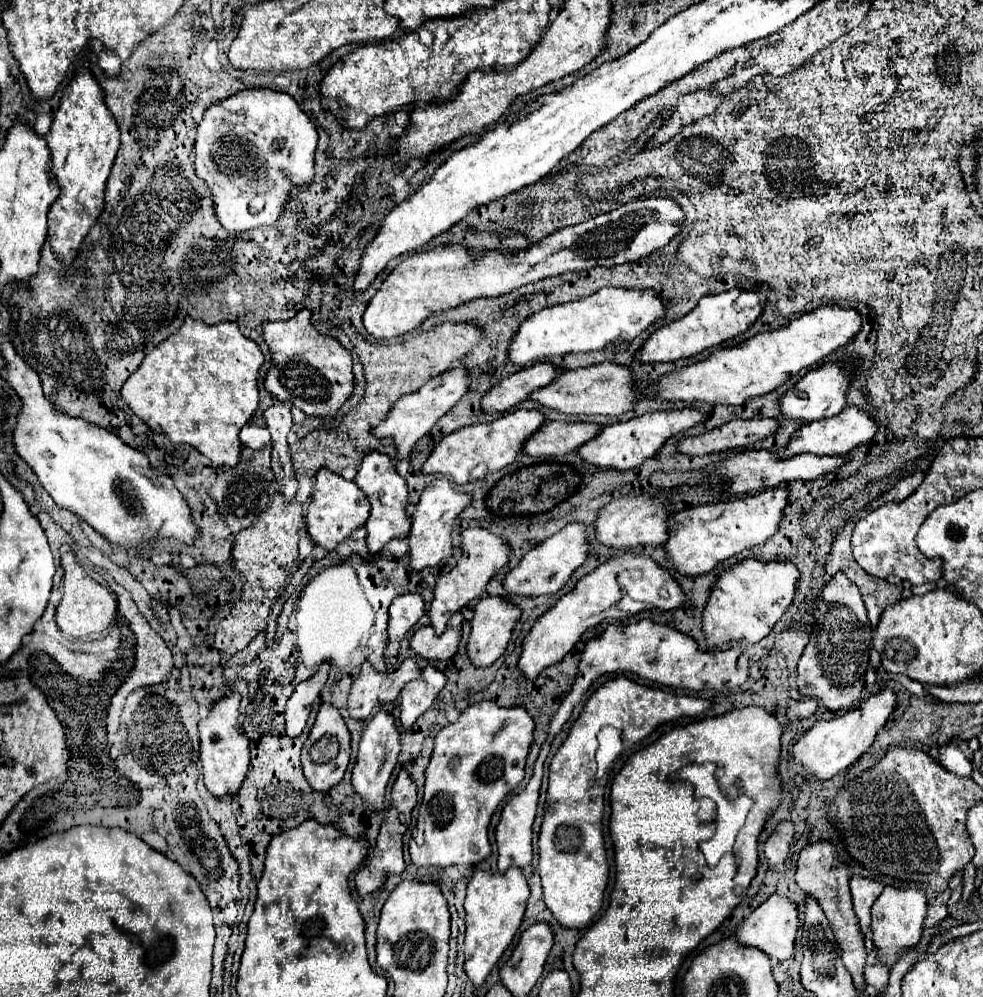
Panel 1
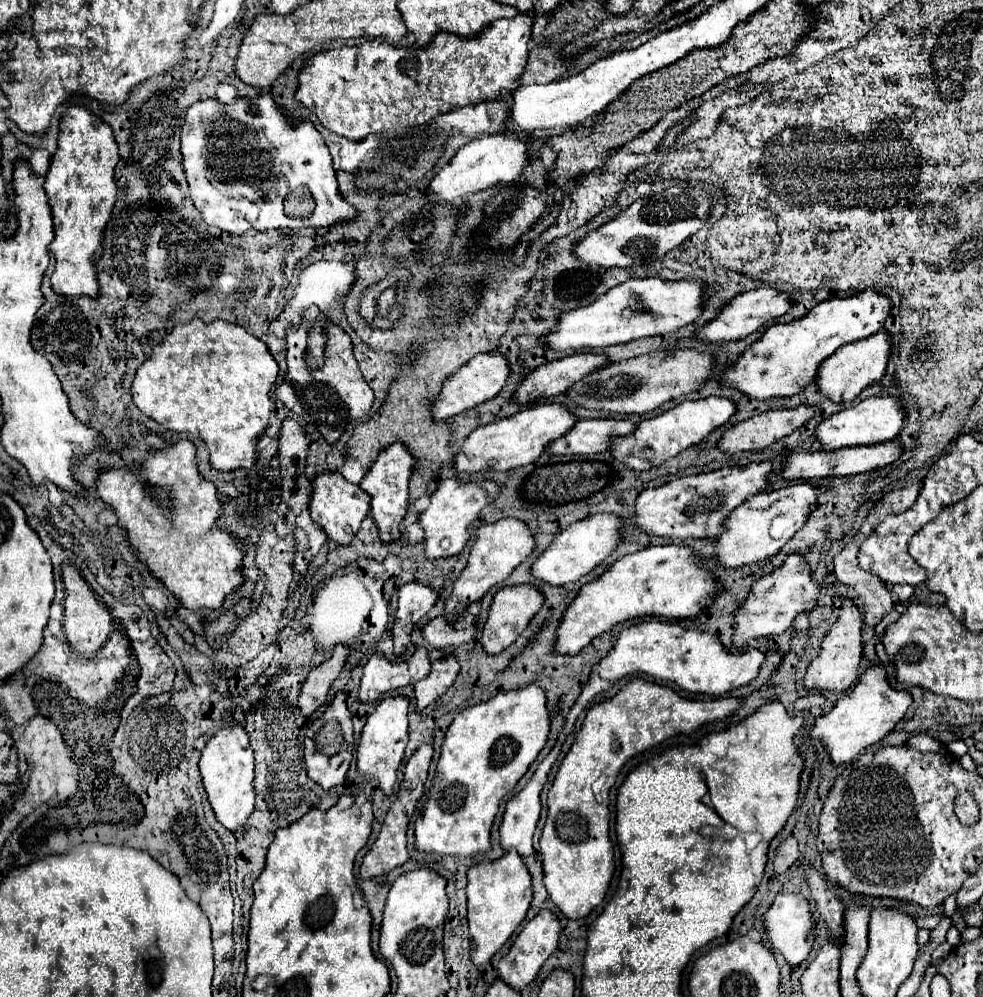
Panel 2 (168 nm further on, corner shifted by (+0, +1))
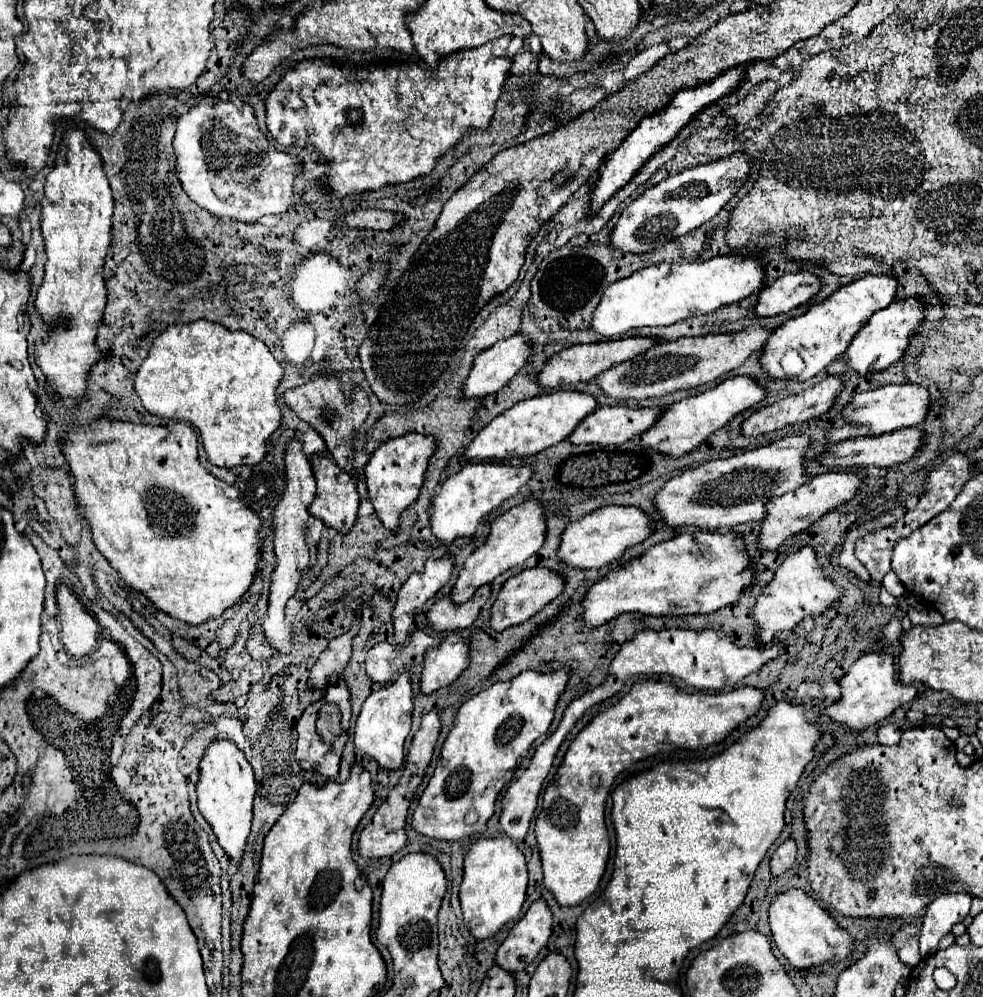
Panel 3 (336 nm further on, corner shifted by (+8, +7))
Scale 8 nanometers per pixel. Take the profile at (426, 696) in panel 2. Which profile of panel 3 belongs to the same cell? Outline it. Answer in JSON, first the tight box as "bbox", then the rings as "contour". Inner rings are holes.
{"bbox":[421,632,469,694],"contour":[[[451,632],[437,648],[425,654],[425,670],[421,678],[421,692],[431,694],[455,682],[469,666],[469,640]]]}

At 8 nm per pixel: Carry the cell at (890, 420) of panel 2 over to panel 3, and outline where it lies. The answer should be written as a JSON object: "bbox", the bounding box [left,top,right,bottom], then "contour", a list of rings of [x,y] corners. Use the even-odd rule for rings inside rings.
{"bbox":[841,382,931,434],"contour":[[[905,382],[905,384],[889,384],[871,392],[861,392],[851,400],[849,406],[841,410],[841,414],[851,424],[869,426],[873,434],[885,434],[885,432],[895,432],[899,428],[919,426],[927,418],[929,408],[931,408],[929,390],[925,386]]]}

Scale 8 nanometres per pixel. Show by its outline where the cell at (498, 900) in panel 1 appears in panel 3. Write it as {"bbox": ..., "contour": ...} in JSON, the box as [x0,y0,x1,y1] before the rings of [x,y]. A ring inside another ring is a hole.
{"bbox":[459,838,527,940],"contour":[[[479,838],[465,856],[463,882],[459,888],[461,910],[467,928],[479,940],[497,934],[509,920],[517,918],[527,892],[527,860],[517,844],[505,838]]]}

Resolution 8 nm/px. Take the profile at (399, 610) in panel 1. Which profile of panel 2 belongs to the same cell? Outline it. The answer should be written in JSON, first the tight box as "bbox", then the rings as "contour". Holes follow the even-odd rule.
{"bbox":[391,582,437,654],"contour":[[[411,582],[399,588],[399,606],[397,606],[395,624],[391,630],[397,654],[405,652],[411,640],[413,626],[433,608],[435,600],[437,600],[437,592],[433,592],[433,588],[429,586]]]}

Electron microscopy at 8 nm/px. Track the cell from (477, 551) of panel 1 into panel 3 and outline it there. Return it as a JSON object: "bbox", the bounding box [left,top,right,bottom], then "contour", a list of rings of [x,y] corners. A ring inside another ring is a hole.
{"bbox":[451,500,547,604],"contour":[[[527,500],[511,510],[507,510],[503,516],[499,516],[497,520],[491,522],[491,532],[487,536],[487,542],[483,546],[479,546],[463,564],[457,584],[451,592],[453,602],[463,604],[467,600],[473,598],[475,590],[487,582],[491,582],[493,578],[497,578],[499,574],[503,574],[505,570],[513,568],[513,566],[521,566],[525,564],[525,560],[529,556],[533,556],[545,542],[545,532],[547,532],[547,524],[545,524],[545,508],[539,500]]]}

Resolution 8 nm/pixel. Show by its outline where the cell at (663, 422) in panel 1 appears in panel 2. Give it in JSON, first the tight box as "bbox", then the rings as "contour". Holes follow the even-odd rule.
{"bbox":[609,396,735,470],"contour":[[[709,396],[703,400],[685,400],[679,406],[649,418],[649,420],[641,420],[637,424],[637,428],[621,438],[611,438],[609,444],[609,454],[613,462],[619,462],[631,470],[649,470],[653,466],[659,466],[661,462],[677,456],[681,450],[697,444],[699,440],[703,440],[709,432],[713,432],[715,428],[719,428],[721,424],[725,424],[735,412],[735,404],[727,398],[719,398],[719,396]]]}

